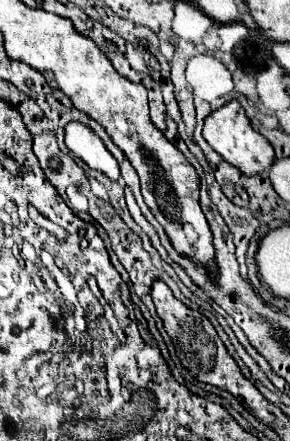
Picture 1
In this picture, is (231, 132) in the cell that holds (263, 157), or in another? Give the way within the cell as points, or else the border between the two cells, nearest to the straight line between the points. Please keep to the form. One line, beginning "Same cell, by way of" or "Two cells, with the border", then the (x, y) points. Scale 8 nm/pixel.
Same cell, by way of (244, 139)

